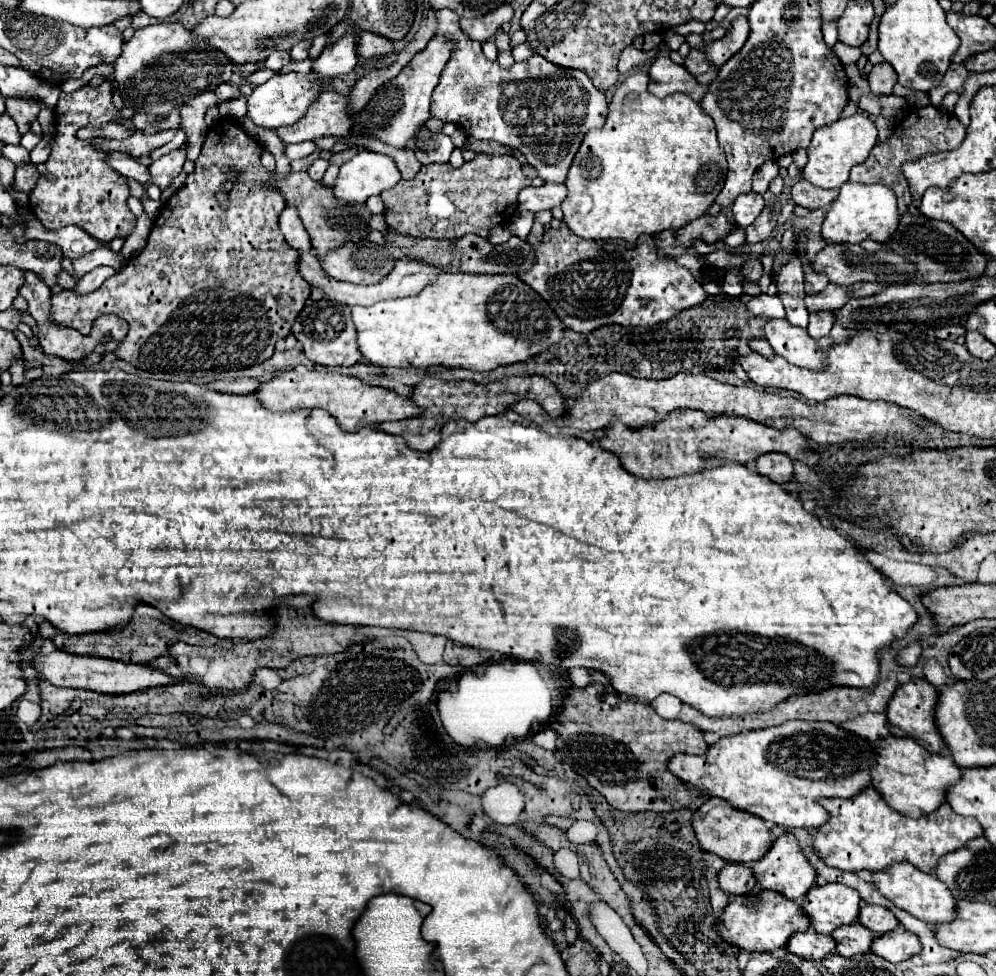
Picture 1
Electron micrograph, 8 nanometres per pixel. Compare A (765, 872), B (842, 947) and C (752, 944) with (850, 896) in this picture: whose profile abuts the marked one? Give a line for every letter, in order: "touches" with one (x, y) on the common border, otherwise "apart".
A: touches (807, 892)
B: touches (843, 925)
C: touches (805, 912)

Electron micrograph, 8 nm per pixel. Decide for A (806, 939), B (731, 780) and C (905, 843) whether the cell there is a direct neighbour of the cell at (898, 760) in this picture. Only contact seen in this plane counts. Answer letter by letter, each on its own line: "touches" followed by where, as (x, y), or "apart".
A: apart
B: touches (876, 762)
C: touches (899, 811)

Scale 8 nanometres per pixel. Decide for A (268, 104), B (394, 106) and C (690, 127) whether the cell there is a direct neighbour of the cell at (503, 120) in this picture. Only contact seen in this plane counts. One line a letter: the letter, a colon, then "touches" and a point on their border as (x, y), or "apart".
A: apart
B: touches (442, 69)
C: touches (583, 138)

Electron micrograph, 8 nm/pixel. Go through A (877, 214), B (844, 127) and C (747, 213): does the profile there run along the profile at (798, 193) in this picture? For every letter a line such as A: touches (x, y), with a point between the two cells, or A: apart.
A: touches (833, 200)
B: touches (817, 185)
C: apart

